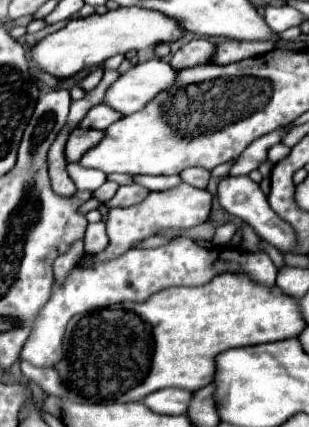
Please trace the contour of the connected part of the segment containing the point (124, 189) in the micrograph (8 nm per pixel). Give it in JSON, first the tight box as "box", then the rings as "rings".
{"box":[107,184,149,208],"rings":[[[131,184],[131,186],[119,186],[117,194],[107,202],[107,206],[121,206],[121,208],[127,208],[127,206],[135,206],[139,202],[143,202],[147,198],[149,190],[141,184]]]}

